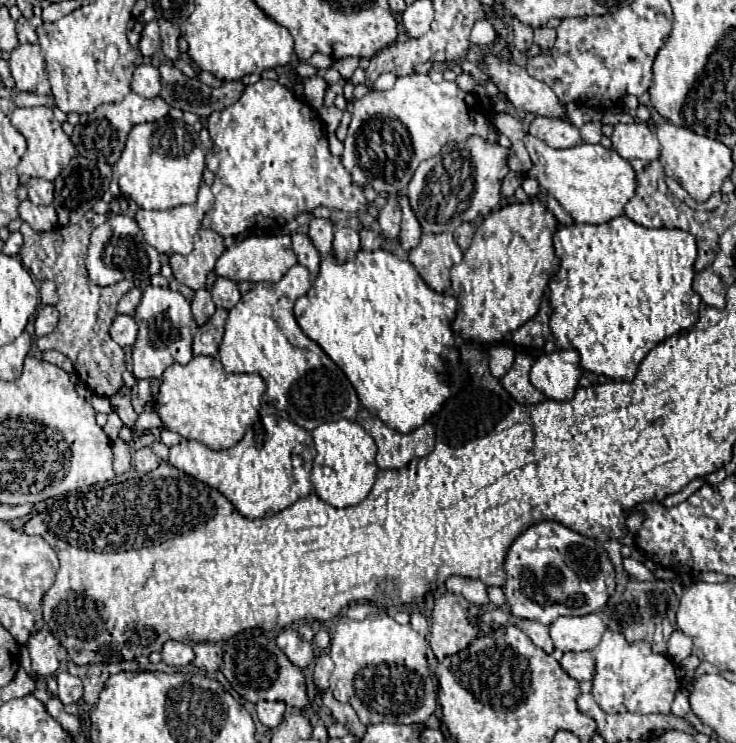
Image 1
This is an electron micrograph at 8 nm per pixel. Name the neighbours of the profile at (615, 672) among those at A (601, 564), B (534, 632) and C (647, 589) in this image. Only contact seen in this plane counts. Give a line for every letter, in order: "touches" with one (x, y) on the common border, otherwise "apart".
A: apart
B: apart
C: touches (635, 642)

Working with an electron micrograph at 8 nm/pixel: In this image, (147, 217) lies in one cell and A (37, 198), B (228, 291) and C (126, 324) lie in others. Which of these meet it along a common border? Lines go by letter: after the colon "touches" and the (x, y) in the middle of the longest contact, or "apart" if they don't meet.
A: apart
B: apart
C: apart

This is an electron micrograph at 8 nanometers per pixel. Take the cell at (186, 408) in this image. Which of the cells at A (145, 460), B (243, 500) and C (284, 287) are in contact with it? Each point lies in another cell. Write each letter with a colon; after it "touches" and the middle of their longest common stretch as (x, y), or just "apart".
A: apart
B: touches (226, 448)
C: touches (243, 373)

